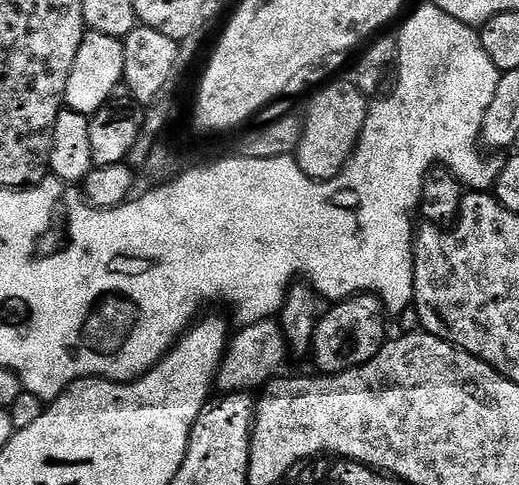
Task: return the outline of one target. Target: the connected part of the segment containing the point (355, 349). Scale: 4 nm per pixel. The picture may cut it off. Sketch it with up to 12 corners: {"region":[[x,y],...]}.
{"region":[[380,298],[337,301],[316,325],[321,374],[357,369],[385,343]]}

